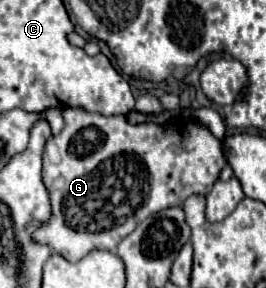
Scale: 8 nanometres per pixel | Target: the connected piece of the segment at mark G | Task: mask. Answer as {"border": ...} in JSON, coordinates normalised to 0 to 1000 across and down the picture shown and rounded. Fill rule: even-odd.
{"border":[[[267,368],[237,375],[237,410],[244,410],[244,438],[237,438],[229,465],[192,472],[192,479],[169,493],[169,521],[162,521],[162,632],[169,632],[169,646],[177,646],[184,674],[207,681],[207,722],[199,722],[192,764],[184,764],[177,778],[147,785],[124,826],[132,826],[139,840],[154,840],[154,847],[192,847],[192,868],[199,868],[199,875],[222,875],[244,903],[267,903],[267,910],[305,903],[327,875],[342,875],[342,861],[402,861],[402,868],[432,875],[440,847],[447,847],[470,819],[485,819],[485,813],[508,799],[508,785],[515,785],[538,757],[553,757],[553,750],[568,750],[568,743],[590,743],[590,736],[605,736],[605,729],[620,729],[620,722],[643,722],[643,715],[680,715],[718,674],[778,674],[778,667],[801,653],[808,625],[823,618],[838,576],[853,569],[846,535],[838,535],[838,493],[831,493],[823,479],[808,479],[808,472],[786,458],[778,438],[763,438],[756,424],[718,417],[718,410],[711,410],[711,417],[703,417],[703,410],[673,410],[673,417],[628,424],[620,438],[605,438],[605,431],[492,431],[492,424],[477,417],[477,403],[342,396],[342,389],[312,382],[312,375],[267,375]],[[380,576],[402,576],[402,597],[395,597],[395,604],[372,604]],[[695,576],[703,576],[703,660],[695,660],[695,639],[688,639],[688,632],[695,632],[695,625],[688,625]]]}

